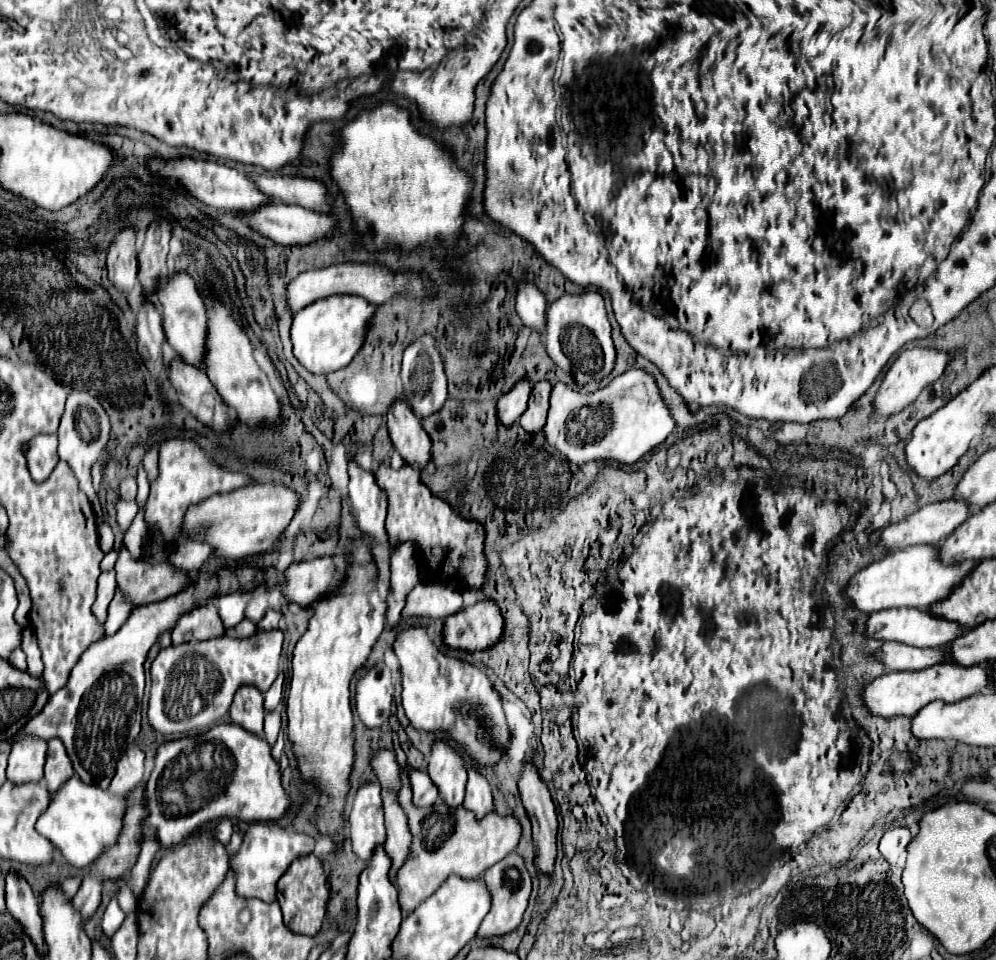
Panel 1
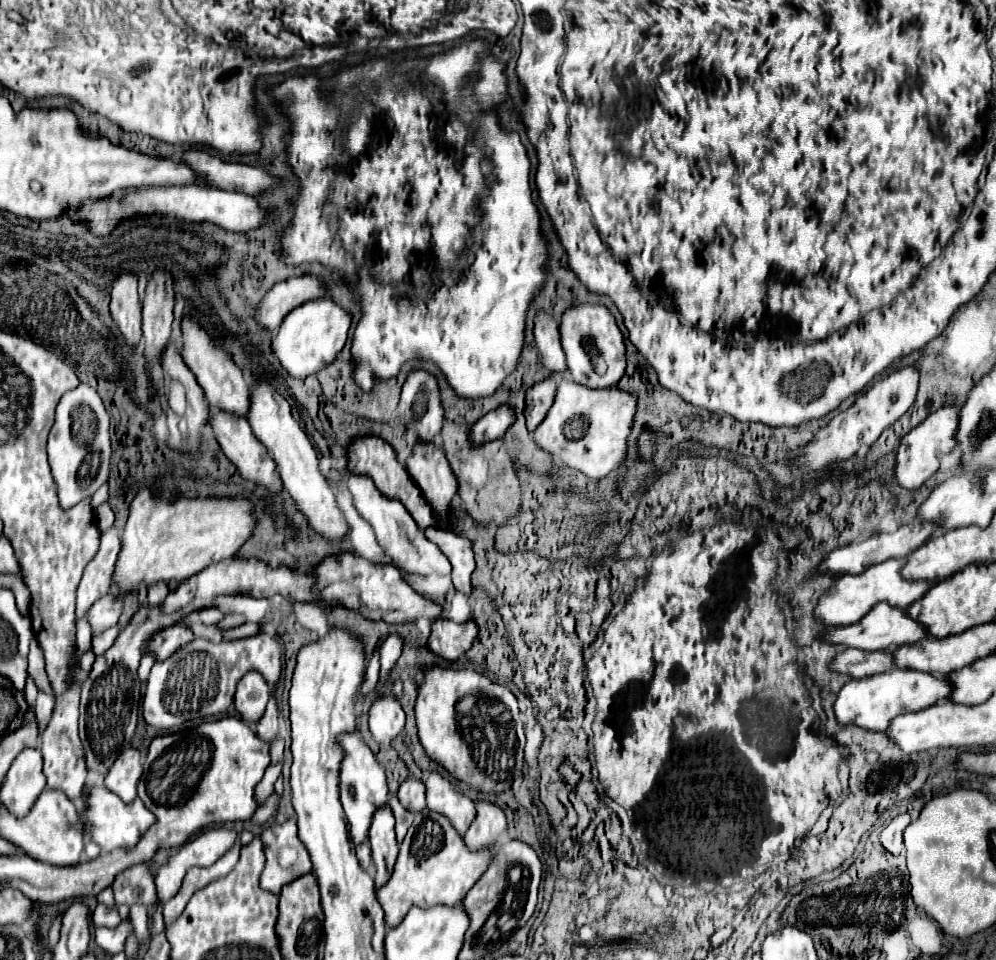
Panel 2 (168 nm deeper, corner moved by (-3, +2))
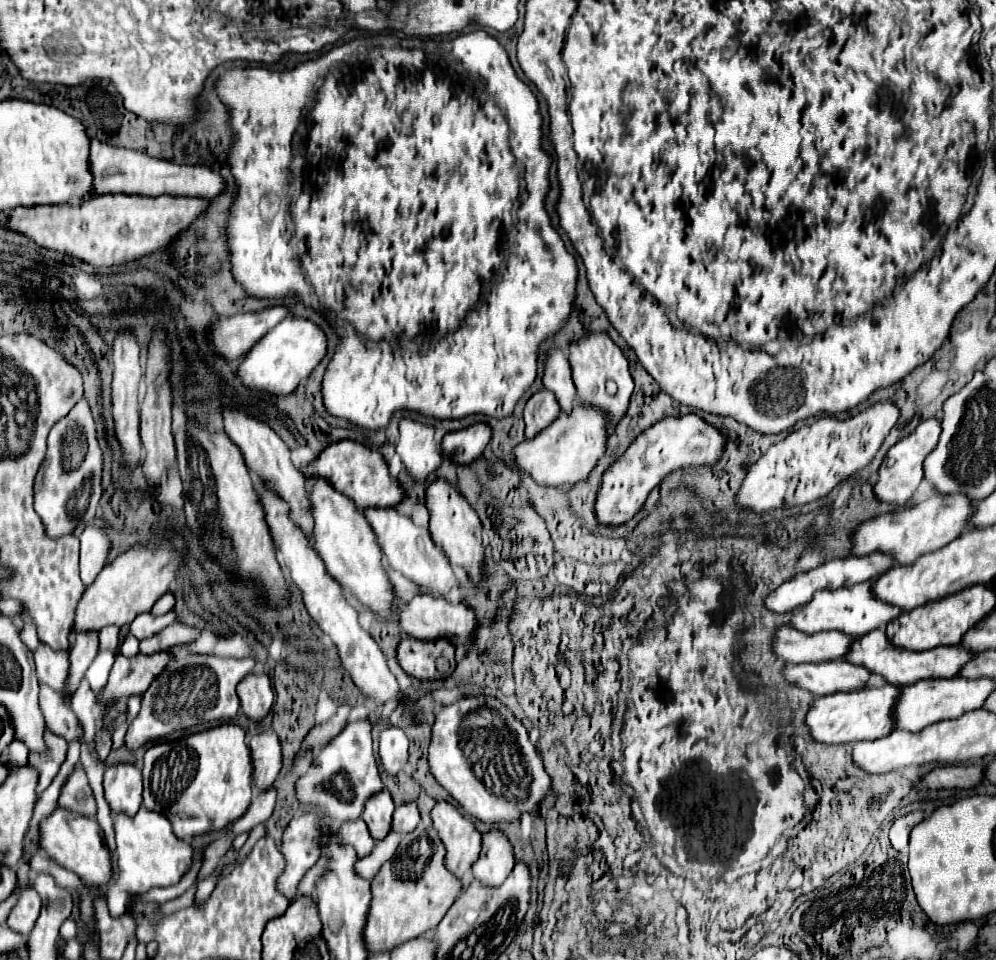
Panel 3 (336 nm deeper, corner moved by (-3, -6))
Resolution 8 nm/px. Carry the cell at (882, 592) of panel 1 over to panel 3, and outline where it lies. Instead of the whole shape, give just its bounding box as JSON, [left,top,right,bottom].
[792,581,902,637]

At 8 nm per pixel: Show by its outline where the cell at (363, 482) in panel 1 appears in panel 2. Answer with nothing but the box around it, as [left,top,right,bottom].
[348,475,452,577]

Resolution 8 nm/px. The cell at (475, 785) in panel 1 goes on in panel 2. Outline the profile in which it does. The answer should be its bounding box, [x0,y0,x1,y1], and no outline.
[464,801,506,851]

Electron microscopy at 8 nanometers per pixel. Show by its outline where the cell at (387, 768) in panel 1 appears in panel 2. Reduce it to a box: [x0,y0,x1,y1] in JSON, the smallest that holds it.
[388,797,414,843]

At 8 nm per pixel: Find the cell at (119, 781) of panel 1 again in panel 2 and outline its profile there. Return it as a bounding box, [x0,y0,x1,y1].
[104,747,142,803]

